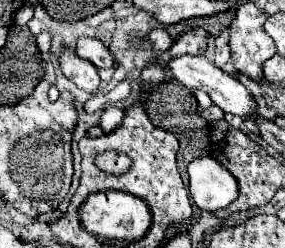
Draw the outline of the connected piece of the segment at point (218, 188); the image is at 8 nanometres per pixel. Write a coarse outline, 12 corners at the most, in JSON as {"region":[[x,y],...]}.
{"region":[[210,155],[188,165],[198,209],[226,209],[236,179]]}

